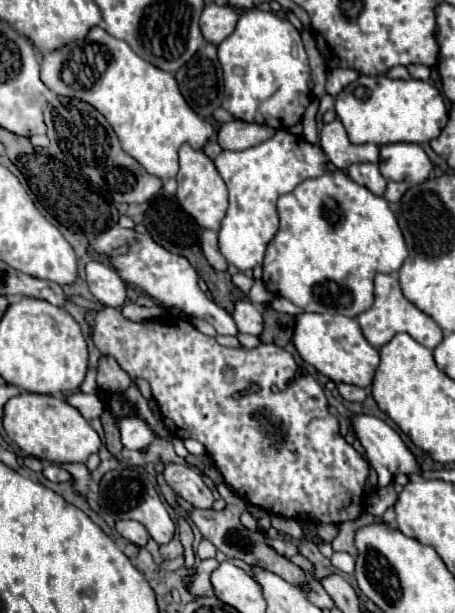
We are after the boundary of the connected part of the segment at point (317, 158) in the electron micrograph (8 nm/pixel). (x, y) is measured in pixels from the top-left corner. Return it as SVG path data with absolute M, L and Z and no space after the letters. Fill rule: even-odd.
M276 131L272 139L262 141L256 147L248 147L244 151L222 151L214 163L230 191L230 207L218 229L218 249L230 265L246 271L262 265L264 249L278 229L278 197L294 191L294 187L304 179L324 173L328 159L320 147L304 141L302 135Z

